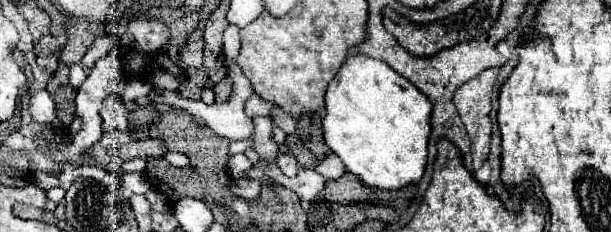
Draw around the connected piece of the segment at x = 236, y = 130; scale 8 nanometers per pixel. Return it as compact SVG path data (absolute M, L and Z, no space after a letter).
M237 64L229 66L229 68L227 68L227 74L229 74L229 78L233 80L233 92L231 92L229 100L222 104L214 102L208 105L201 100L184 98L174 92L155 88L149 92L148 97L152 101L166 104L173 108L184 109L191 115L205 118L207 126L209 126L217 136L221 136L221 138L227 138L227 140L245 140L245 138L251 138L251 136L253 136L253 120L245 114L243 104L245 104L245 100L253 94L253 88L249 86L249 80L243 76L243 72L241 72L241 68L239 68Z

